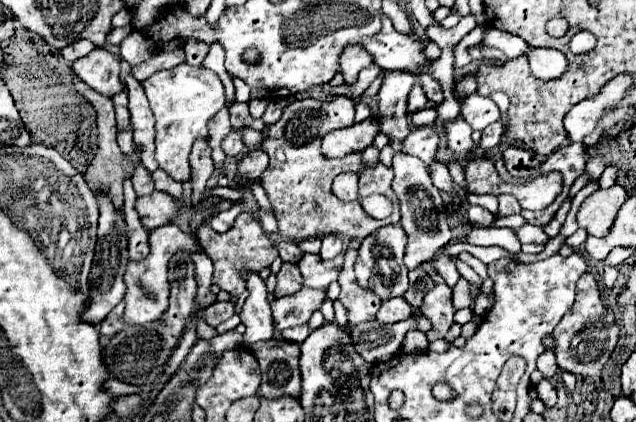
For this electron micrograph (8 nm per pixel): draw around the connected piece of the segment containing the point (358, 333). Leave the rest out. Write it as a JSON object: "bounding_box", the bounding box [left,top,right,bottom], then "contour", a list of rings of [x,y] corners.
{"bounding_box":[347,315,431,363],"contour":[[[413,315],[411,319],[393,325],[369,321],[369,323],[359,323],[355,327],[349,327],[347,331],[359,355],[369,363],[377,363],[377,361],[389,361],[393,355],[397,355],[397,349],[403,343],[405,333],[411,327],[417,327],[423,333],[427,333],[431,329],[431,321],[427,317]]]}

